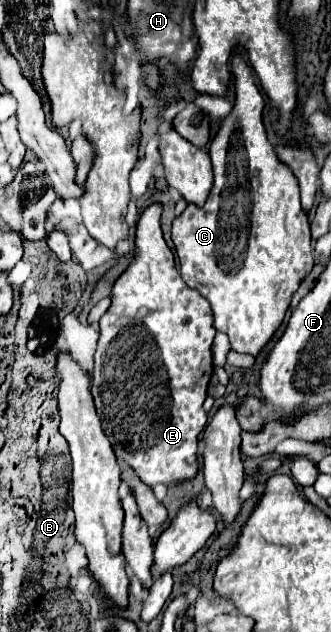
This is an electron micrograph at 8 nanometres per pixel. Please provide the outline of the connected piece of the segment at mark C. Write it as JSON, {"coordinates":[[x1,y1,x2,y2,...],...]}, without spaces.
{"coordinates":[[240,55,232,61,236,79,236,101,228,119,210,143,210,157,214,167,214,187,204,207,188,205,186,211,174,219,172,241,180,257,180,275,188,287,200,291,214,311,214,325,226,333,232,349,258,357,272,335,284,321,292,295,300,281,312,271,314,257,310,247,310,223,300,205,300,191,292,171,276,157,262,123,264,99,254,85,254,79]]}

